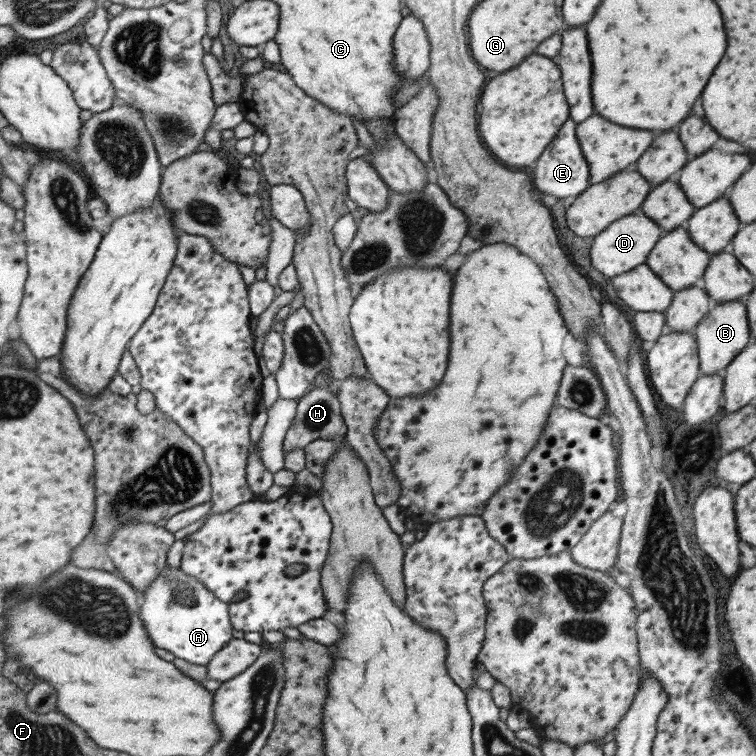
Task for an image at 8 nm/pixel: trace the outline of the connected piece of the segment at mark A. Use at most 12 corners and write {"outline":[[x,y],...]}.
{"outline":[[165,566],[139,599],[153,647],[205,668],[227,605]]}

